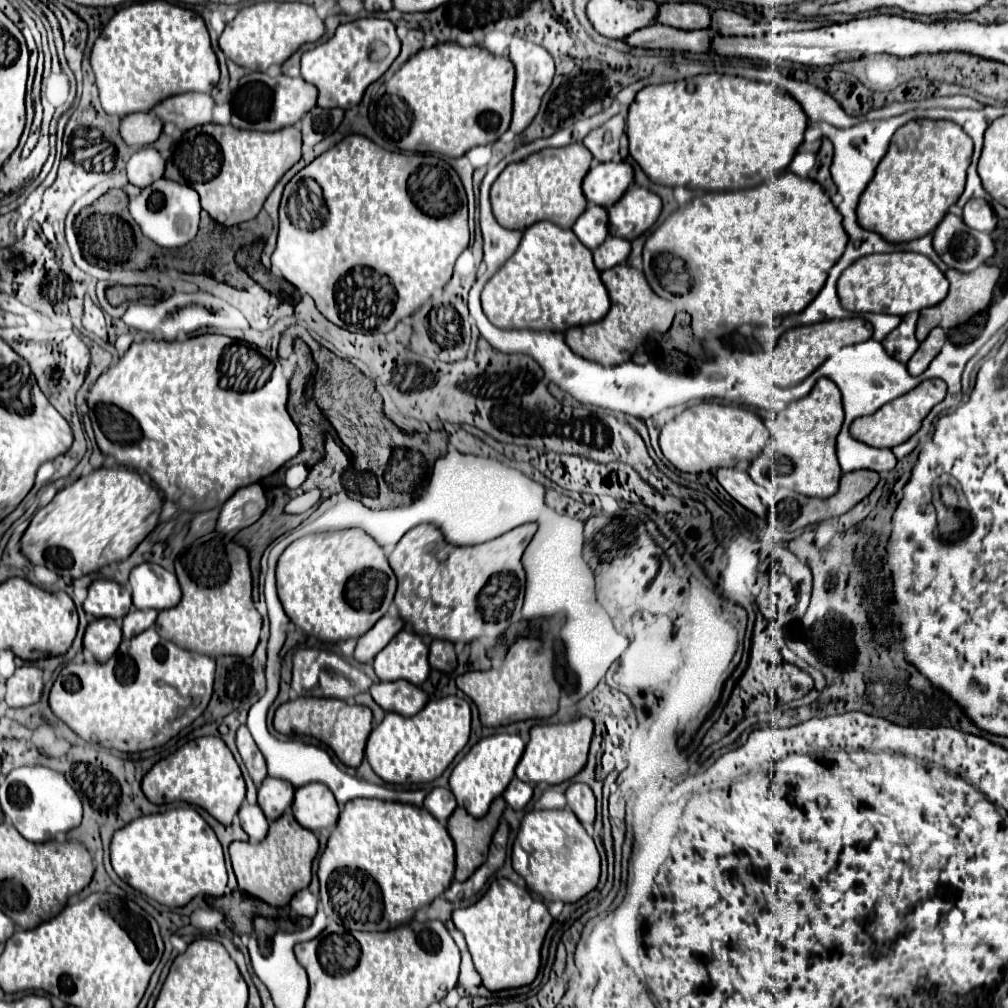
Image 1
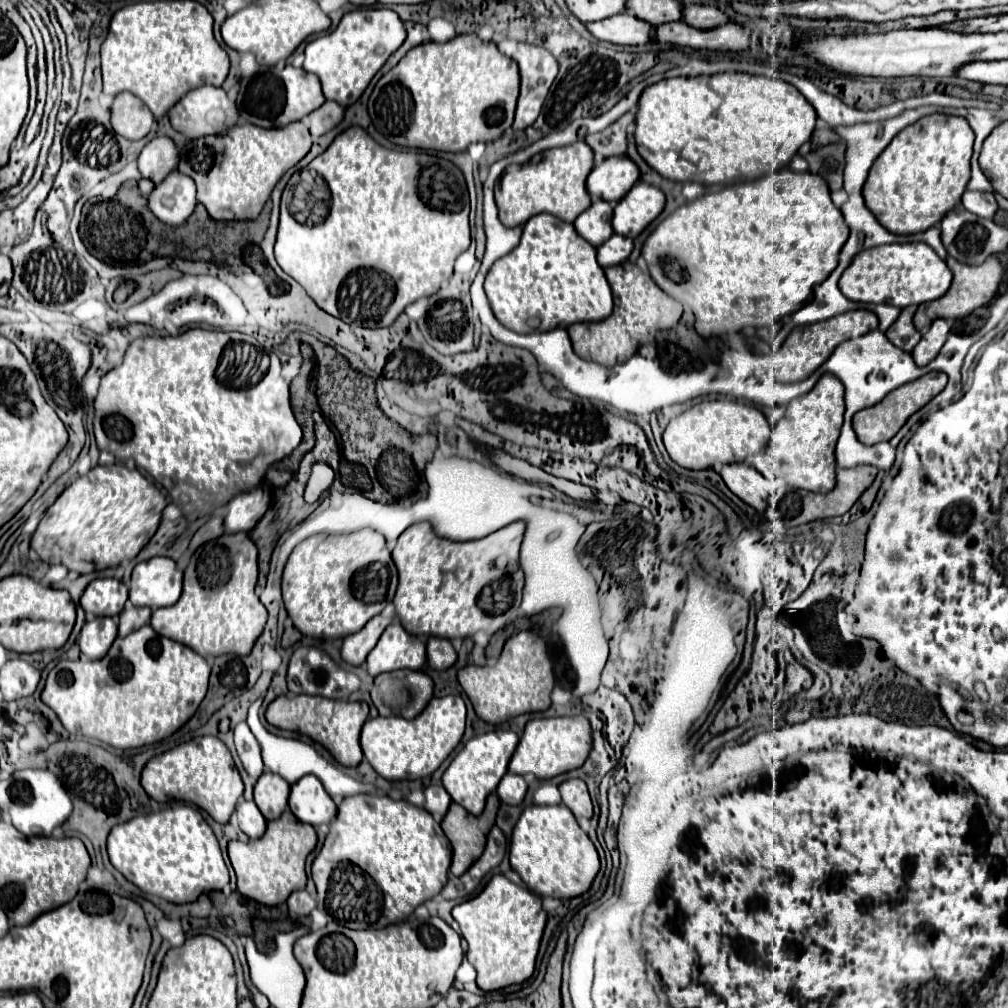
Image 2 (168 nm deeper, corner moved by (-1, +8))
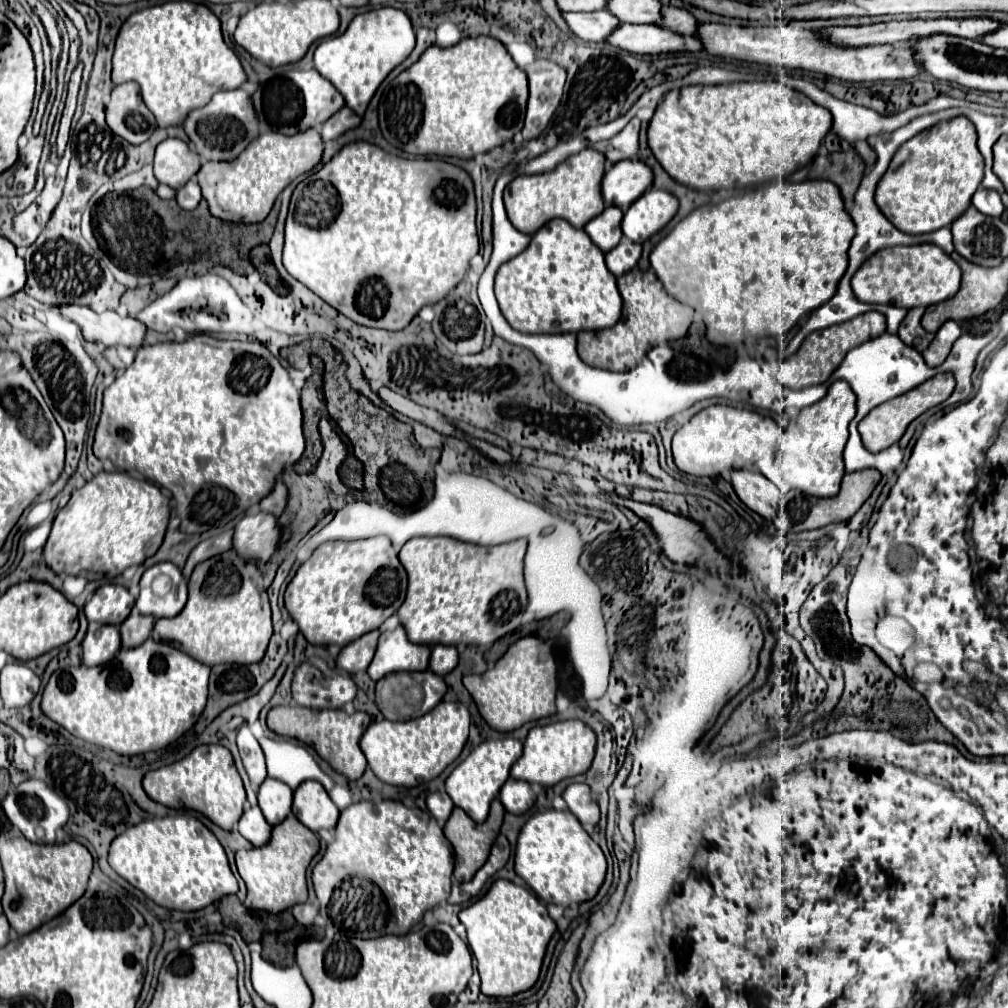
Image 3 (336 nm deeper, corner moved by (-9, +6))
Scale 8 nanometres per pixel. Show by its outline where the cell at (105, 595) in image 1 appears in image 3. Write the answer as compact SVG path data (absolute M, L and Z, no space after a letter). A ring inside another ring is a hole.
M105 584L97 588L93 598L85 604L85 616L93 622L119 626L129 616L133 604L135 598L129 594L127 588L119 584Z

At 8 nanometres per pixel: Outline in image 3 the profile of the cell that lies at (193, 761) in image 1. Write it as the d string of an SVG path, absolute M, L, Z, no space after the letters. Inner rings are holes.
M221 744L197 746L183 760L147 772L143 778L143 788L155 802L177 810L201 812L223 830L231 830L237 824L247 800L243 780L235 768L233 756Z

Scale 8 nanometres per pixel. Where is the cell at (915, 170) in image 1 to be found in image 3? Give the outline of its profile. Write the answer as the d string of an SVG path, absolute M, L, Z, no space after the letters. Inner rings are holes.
M957 116L933 124L907 140L893 156L877 184L875 204L885 218L905 234L927 234L949 226L961 216L983 180L983 156L977 148L977 132L969 118Z

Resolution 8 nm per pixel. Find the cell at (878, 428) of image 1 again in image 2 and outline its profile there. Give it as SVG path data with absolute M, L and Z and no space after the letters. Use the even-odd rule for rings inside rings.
M929 372L929 374L909 382L909 384L903 384L901 388L889 392L879 404L859 410L853 416L853 430L855 430L855 434L859 438L859 442L865 444L865 446L873 446L877 442L889 442L901 430L901 426L907 422L907 418L913 416L917 410L921 410L945 386L947 386L947 374L945 372Z

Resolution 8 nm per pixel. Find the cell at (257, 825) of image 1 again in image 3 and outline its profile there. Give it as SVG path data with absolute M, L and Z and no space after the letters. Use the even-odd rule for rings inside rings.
M245 806L245 812L239 820L239 832L253 844L253 846L263 846L269 842L271 836L271 824L265 820L263 812L259 806Z

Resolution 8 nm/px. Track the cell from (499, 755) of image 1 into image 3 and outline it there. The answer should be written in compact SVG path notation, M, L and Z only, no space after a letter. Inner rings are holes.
M497 738L481 742L445 780L447 794L455 802L455 806L463 808L475 822L483 822L489 814L491 800L499 794L501 786L509 778L511 766L523 752L523 744L517 738Z

